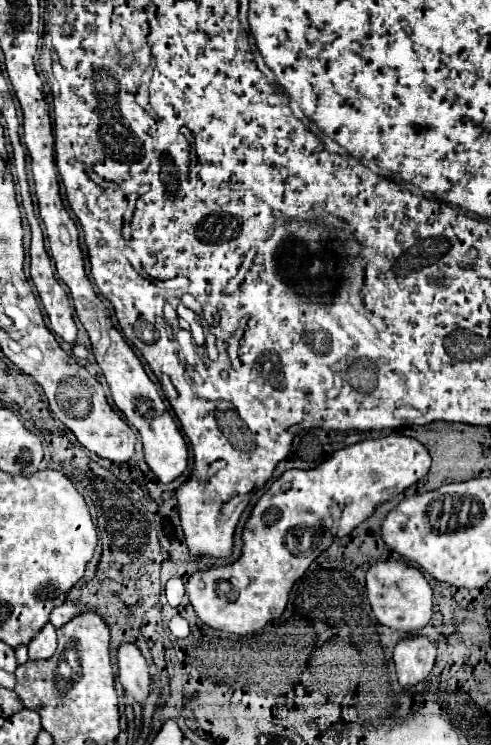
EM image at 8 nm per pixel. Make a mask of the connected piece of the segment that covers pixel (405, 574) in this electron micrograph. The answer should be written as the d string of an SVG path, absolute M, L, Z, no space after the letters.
M396 560L374 564L366 572L366 592L376 620L396 632L420 632L432 618L432 588L420 570Z

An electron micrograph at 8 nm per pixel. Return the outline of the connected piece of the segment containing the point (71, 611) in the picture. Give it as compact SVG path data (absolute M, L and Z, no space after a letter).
M64 602L62 606L54 608L54 612L50 614L50 622L52 622L56 628L60 628L60 626L64 626L66 622L70 622L74 616L76 616L76 606L74 606L72 602Z

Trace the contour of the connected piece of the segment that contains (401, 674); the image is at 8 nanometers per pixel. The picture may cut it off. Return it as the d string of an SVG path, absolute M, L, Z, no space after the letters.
M404 638L394 648L396 676L402 688L424 682L436 662L436 646L428 638Z

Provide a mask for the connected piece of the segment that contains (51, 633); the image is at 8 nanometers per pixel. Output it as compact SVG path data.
M48 622L44 628L30 640L28 656L30 660L44 660L56 652L56 628Z

